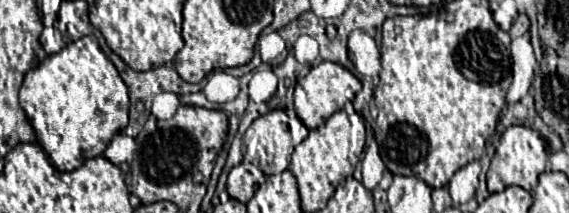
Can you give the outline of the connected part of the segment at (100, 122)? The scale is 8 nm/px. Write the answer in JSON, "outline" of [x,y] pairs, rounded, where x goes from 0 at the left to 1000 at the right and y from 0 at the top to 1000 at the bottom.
{"outline":[[[165,164],[141,174],[137,192],[120,202],[109,239],[84,258],[67,315],[53,324],[42,352],[35,408],[35,502],[42,512],[49,568],[63,615],[63,662],[77,681],[81,728],[102,803],[130,803],[151,746],[172,737],[183,718],[193,653],[218,615],[225,587],[225,408],[211,371],[204,315],[186,277]]]}

